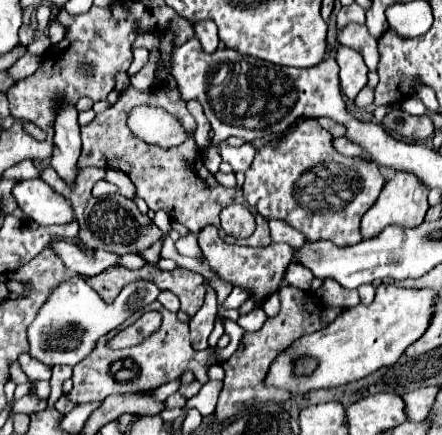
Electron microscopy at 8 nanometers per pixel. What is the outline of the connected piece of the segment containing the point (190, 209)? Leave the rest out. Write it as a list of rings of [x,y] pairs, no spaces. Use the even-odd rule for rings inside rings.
[[[129,87],[121,93],[121,97],[117,99],[115,105],[111,105],[105,113],[97,115],[89,125],[81,127],[81,137],[83,137],[81,165],[83,167],[93,165],[93,167],[101,167],[101,169],[111,167],[111,169],[119,169],[119,171],[127,173],[137,189],[137,195],[149,205],[149,209],[153,209],[153,211],[163,209],[165,213],[169,213],[169,217],[177,219],[193,233],[199,233],[205,225],[215,225],[227,243],[251,245],[251,247],[269,245],[269,225],[265,223],[265,219],[259,219],[259,217],[257,217],[255,233],[251,237],[235,239],[229,235],[229,239],[227,239],[227,233],[221,229],[221,223],[219,223],[219,213],[225,207],[229,207],[231,203],[241,203],[241,205],[247,205],[247,203],[245,203],[241,191],[219,185],[207,169],[201,167],[201,177],[199,177],[199,173],[195,169],[197,153],[195,153],[193,133],[195,133],[195,119],[193,119],[193,115],[189,115],[181,95],[177,95],[177,89],[167,91],[167,89],[159,87],[159,89],[149,89],[149,91],[139,93],[133,87]],[[139,105],[163,107],[165,111],[169,111],[173,117],[177,117],[183,123],[187,139],[179,147],[173,147],[173,153],[165,153],[163,147],[149,145],[149,143],[137,139],[131,133],[131,129],[127,127],[127,115],[133,107],[139,107]]]

